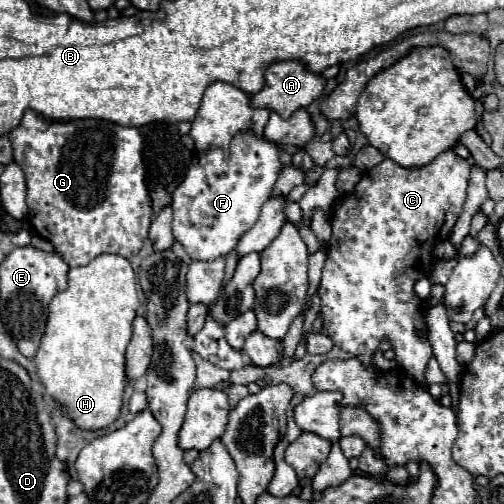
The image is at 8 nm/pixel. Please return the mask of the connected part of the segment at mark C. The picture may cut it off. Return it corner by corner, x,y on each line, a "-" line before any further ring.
445,150
433,162
413,168
403,168
385,158
381,164
363,174
361,182
351,194
339,198
333,208
333,236
327,244
327,262
319,284
323,328
327,328
327,336
331,336
333,344
369,364
373,362
373,352
379,348
379,344
389,340
395,350
395,362
415,382
425,386
425,366
433,352
429,340
417,336
417,332
425,328
425,318
421,300
413,292
413,284
429,274
435,246
447,240
451,234
465,204
469,172
469,160
459,158
453,150

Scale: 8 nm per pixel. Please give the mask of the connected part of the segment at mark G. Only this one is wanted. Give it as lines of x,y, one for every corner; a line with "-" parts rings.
27,110
21,124
9,134
9,140
13,144
13,160
15,164
19,164
25,172
25,180
27,180
27,206
29,206
29,222
33,224
35,232
49,240
57,252
63,256
63,260
69,266
83,266
89,264
95,256
99,254
119,254
123,258
131,258
133,254
139,254
147,232
149,232
149,224
153,218
153,208
151,208
151,200
149,200
149,192
147,192
147,184
145,184
145,166
143,166
143,138
139,134
137,128
127,128
127,126
119,126
113,122
105,122
105,120
73,120
73,122
47,122
45,118
41,118
39,114

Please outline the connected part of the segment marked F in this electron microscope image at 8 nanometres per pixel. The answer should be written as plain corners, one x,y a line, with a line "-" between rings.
241,132
231,142
229,162
221,148
197,152
185,180
173,192
173,234
191,260
225,258
239,236
255,224
261,206
273,196
273,186
281,170
279,148
267,138

